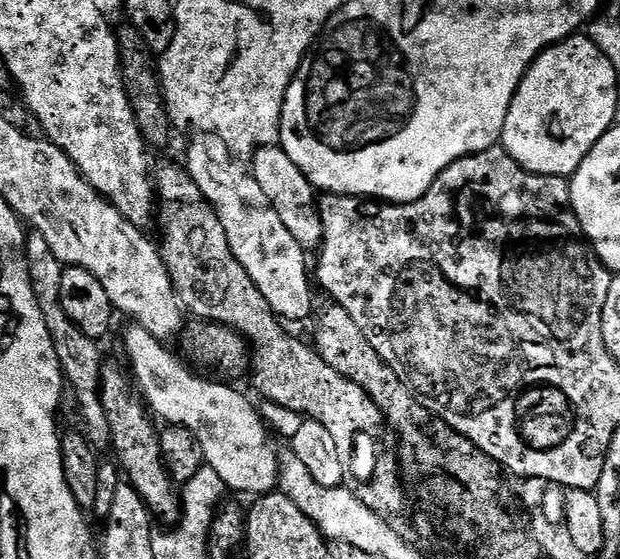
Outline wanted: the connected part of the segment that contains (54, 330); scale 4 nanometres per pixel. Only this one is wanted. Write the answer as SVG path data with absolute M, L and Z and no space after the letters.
M31 233L25 241L25 259L29 271L29 278L33 284L36 300L46 320L47 330L52 336L55 355L58 356L60 371L64 375L65 383L76 396L79 406L84 410L86 428L84 428L85 439L93 449L100 450L109 445L109 424L101 408L99 400L99 384L102 373L102 361L98 352L97 341L85 336L79 327L68 318L59 300L59 288L63 265L50 252L46 240L38 233Z

